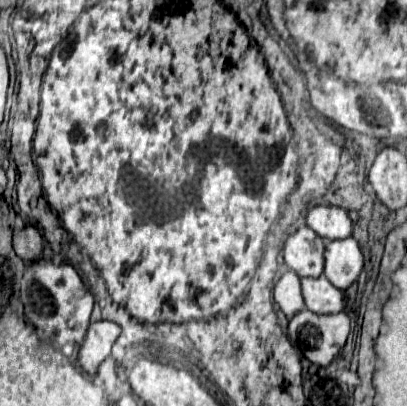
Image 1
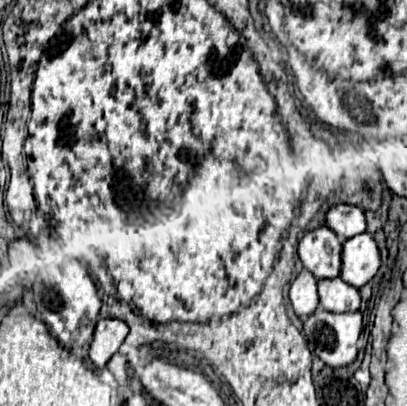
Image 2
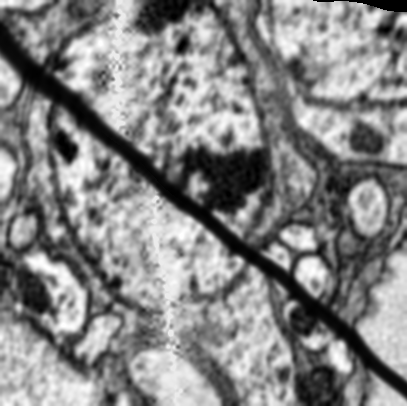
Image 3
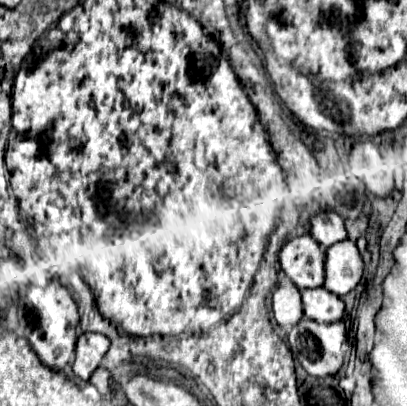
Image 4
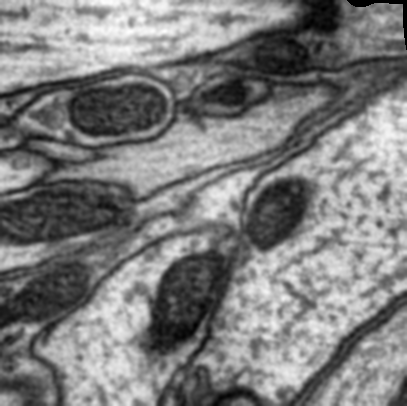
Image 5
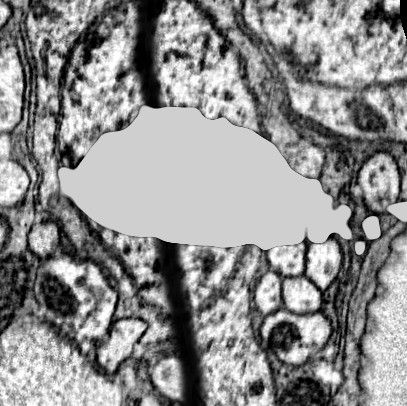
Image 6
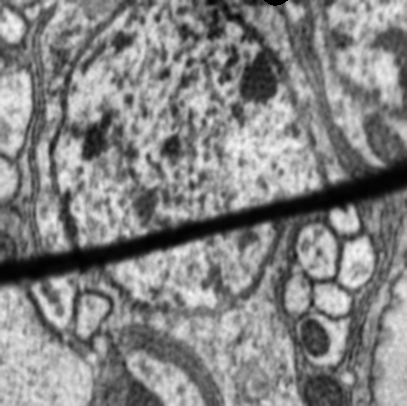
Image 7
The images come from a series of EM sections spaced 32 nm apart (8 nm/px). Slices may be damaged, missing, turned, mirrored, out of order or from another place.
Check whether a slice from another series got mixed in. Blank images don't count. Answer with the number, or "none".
5

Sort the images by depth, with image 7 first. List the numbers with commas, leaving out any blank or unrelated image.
7, 4, 2, 1, 6, 3

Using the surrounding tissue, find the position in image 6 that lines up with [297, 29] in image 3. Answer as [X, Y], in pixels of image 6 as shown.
[284, 18]

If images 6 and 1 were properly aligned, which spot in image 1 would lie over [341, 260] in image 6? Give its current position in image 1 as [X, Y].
[357, 259]

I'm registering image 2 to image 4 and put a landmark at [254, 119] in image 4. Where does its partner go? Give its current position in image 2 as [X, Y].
[275, 113]

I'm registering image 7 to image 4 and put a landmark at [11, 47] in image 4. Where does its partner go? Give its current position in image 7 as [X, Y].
[69, 41]

